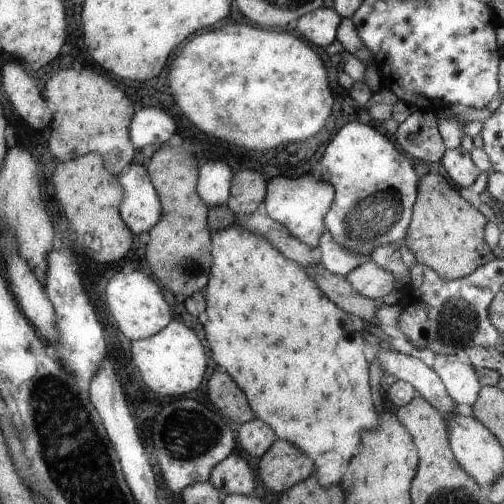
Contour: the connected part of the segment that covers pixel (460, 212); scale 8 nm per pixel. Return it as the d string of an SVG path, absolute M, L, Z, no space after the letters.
M427 173L419 182L419 200L415 202L414 218L404 244L412 251L417 263L431 268L445 281L458 280L474 273L480 265L492 260L484 240L486 216L474 210L439 173Z

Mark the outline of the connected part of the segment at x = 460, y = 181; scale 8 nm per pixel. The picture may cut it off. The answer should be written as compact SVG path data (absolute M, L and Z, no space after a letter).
M458 146L453 149L446 149L442 158L439 160L448 174L448 178L456 183L460 188L468 188L474 184L479 167L475 165L471 153L466 151L464 147Z

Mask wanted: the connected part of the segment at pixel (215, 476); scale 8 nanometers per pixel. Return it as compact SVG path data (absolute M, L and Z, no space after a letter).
M237 452L215 466L210 482L220 490L222 496L250 495L256 488L256 472L250 462Z

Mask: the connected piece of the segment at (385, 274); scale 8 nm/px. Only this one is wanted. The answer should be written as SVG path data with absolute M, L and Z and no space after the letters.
M372 260L357 266L346 278L354 291L375 301L381 301L386 294L396 290L396 277L393 272Z

